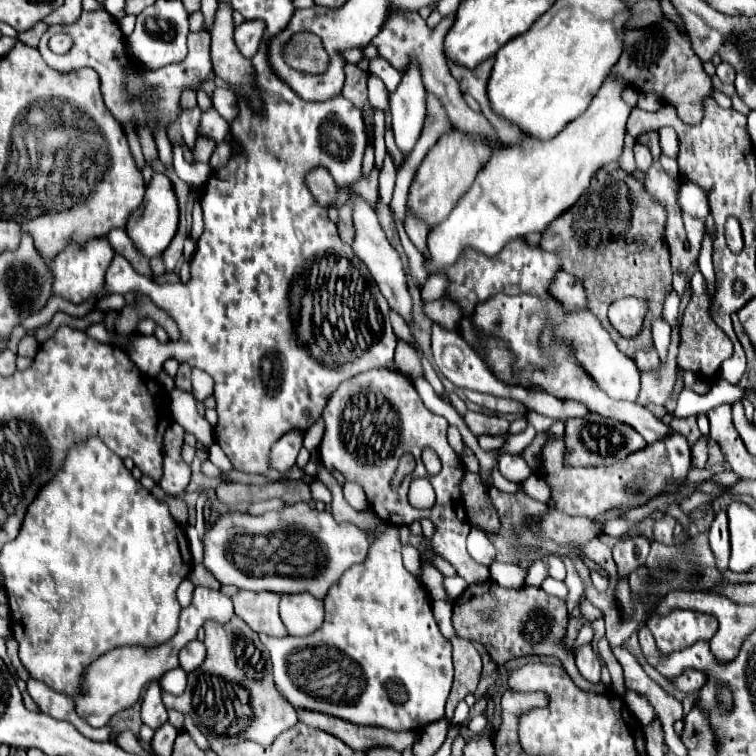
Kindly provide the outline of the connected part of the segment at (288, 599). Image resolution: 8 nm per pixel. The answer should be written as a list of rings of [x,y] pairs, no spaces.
[[[309,592],[283,594],[279,616],[291,636],[313,634],[323,624],[323,600],[313,598]]]

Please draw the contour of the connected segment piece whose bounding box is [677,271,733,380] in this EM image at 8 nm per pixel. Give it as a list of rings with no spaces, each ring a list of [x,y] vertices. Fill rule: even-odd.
[[[696,271],[690,280],[693,299],[683,312],[681,324],[679,324],[679,354],[677,354],[677,366],[681,370],[693,372],[701,380],[713,380],[719,376],[719,368],[723,360],[727,360],[733,354],[731,340],[717,328],[709,314],[707,294],[705,294],[705,280],[700,271]]]

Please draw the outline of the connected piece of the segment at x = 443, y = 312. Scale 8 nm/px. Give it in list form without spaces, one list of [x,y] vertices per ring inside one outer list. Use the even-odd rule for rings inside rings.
[[[439,298],[435,302],[423,304],[423,308],[425,308],[425,314],[433,322],[439,322],[447,330],[457,330],[459,320],[461,320],[461,312],[457,310],[457,304],[455,302],[449,302],[445,298]]]

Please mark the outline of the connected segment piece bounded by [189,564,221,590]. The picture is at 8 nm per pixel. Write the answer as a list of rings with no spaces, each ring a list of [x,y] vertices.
[[[201,564],[193,566],[193,570],[189,572],[189,580],[197,586],[207,586],[207,588],[213,588],[213,590],[221,590],[221,584],[211,574],[207,574],[207,570]]]

